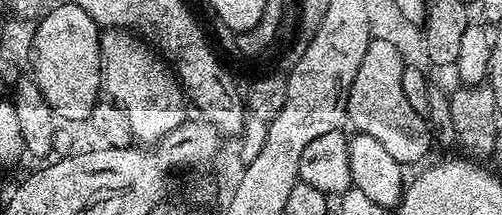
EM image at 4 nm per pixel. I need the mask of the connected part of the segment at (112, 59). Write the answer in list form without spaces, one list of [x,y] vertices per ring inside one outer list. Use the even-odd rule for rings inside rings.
[[[108,28],[100,33],[102,87],[127,114],[134,139],[154,144],[187,119],[187,98],[172,67],[138,35],[128,29]]]

